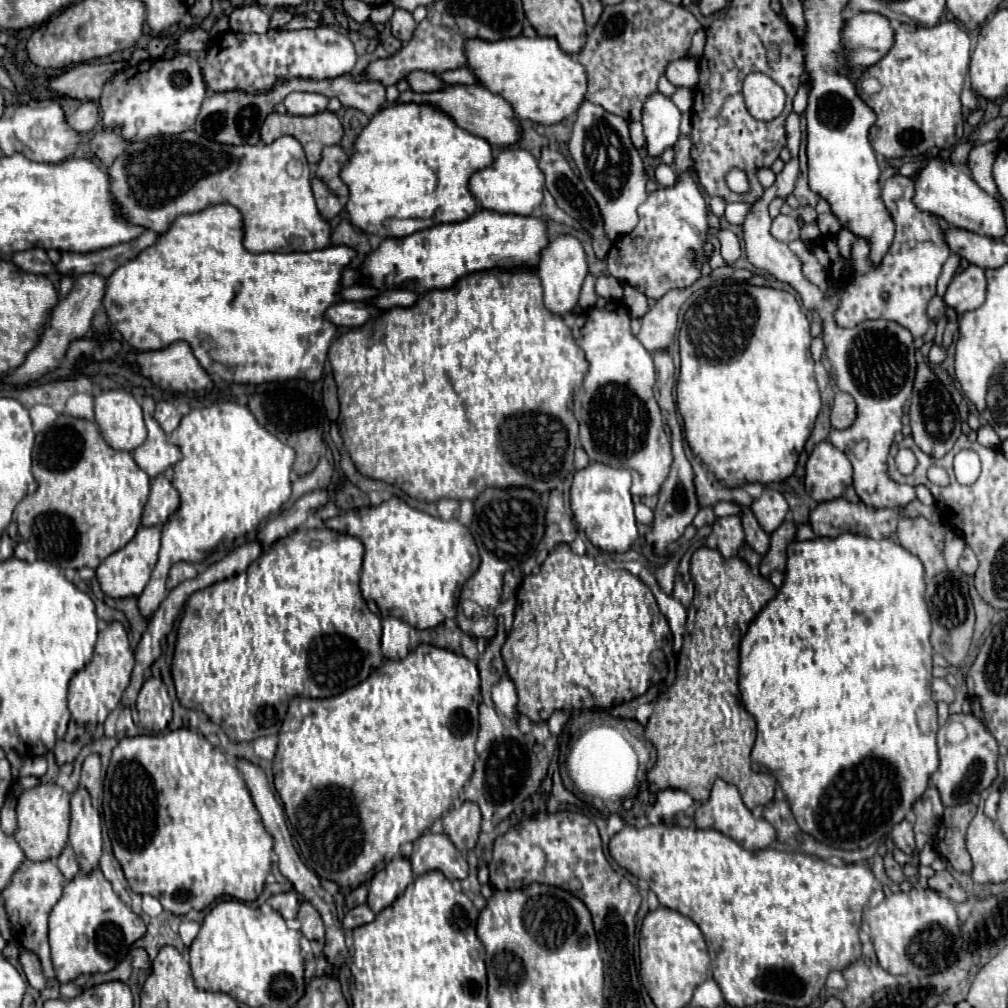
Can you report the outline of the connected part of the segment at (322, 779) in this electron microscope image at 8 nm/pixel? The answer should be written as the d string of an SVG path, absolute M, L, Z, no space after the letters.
M419 644L413 652L409 652L409 656L407 656L405 660L385 660L383 666L379 666L367 680L363 680L361 684L357 684L357 686L345 690L345 692L339 694L339 696L333 696L333 698L319 698L319 700L315 700L315 698L293 698L293 700L289 702L287 718L285 718L285 722L283 722L281 730L279 730L277 760L279 760L281 768L279 768L279 772L275 774L275 788L277 788L277 792L279 792L281 800L283 800L285 814L287 814L287 820L289 820L289 824L291 824L291 836L297 840L297 844L299 844L299 848L301 848L301 854L303 854L303 858L305 858L305 864L307 864L313 872L317 872L319 878L335 882L343 892L351 892L353 888L357 888L357 886L369 882L369 880L373 878L375 870L383 870L385 864L399 852L399 846L401 846L401 844L405 844L405 842L413 842L413 844L415 844L415 840L421 838L421 836L427 834L427 832L433 832L433 834L445 834L445 828L443 828L443 816L445 816L451 808L457 808L457 806L463 804L463 802L470 802L464 800L463 796L465 788L466 786L468 787L470 778L473 774L473 764L475 764L475 760L477 760L475 742L477 742L477 732L479 732L479 722L477 722L477 716L479 716L479 698L481 698L481 692L479 692L479 672L477 672L477 666L475 666L471 660L467 660L465 656L459 656L459 654L451 652L451 650L445 650L445 648L437 648L437 646L431 646L431 644Z

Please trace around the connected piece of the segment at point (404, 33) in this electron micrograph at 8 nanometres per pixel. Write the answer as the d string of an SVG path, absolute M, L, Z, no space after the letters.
M397 8L393 12L393 18L391 18L391 32L395 38L399 38L401 42L407 42L411 36L413 36L413 30L415 30L417 22L413 20L413 14L407 12L407 10L401 10Z

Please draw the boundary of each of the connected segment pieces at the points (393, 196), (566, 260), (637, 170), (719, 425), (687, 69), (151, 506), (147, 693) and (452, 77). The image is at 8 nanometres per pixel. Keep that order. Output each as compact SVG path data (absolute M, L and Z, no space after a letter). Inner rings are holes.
M389 104L379 110L357 136L353 152L349 156L351 160L347 160L341 172L341 180L349 188L345 210L353 226L361 228L365 234L377 234L381 238L403 238L441 222L467 220L477 208L467 182L475 170L485 168L493 162L491 144L487 140L461 130L447 114L439 112L437 108L417 104ZM401 210L405 214L419 212L425 218L407 218L401 216Z
M561 234L561 236L549 240L549 244L541 250L541 258L539 258L539 266L537 266L537 274L541 278L543 292L545 292L545 306L553 314L567 316L567 312L579 300L581 284L583 284L583 278L587 272L589 272L589 266L585 260L585 252L583 252L581 242L575 236Z
M583 100L573 124L569 152L581 172L585 188L599 204L605 236L609 240L617 240L619 236L633 232L637 224L637 206L647 198L647 174L639 152L629 140L629 124L623 118L609 114L605 108Z
M721 282L705 290L685 312L685 322L679 330L679 346L681 346L681 372L677 380L677 410L683 416L683 428L685 428L685 438L697 454L703 464L715 472L717 480L725 482L727 486L743 486L749 482L759 482L759 484L771 484L771 482L781 482L789 478L795 472L795 464L799 460L799 454L809 438L809 434L815 425L817 414L821 410L821 398L815 382L814 365L811 356L811 334L809 334L809 320L803 314L797 298L787 292L787 290L777 290L769 286L751 286L747 282Z
M691 58L673 60L671 64L667 64L665 76L675 86L689 86L689 88L693 88L697 84L697 80L699 80L699 76L697 76L697 62L691 60Z
M163 474L155 476L151 480L151 492L143 512L143 526L163 526L169 514L173 514L177 508L179 508L179 492Z
M147 678L137 696L139 722L151 732L163 732L171 720L171 700L161 678Z
M455 68L455 70L447 70L437 74L445 84L475 84L477 78L471 74L469 68Z

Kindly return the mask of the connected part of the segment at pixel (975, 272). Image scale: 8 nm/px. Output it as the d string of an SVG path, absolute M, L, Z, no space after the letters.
M971 264L967 270L955 274L955 278L951 280L951 284L943 296L943 302L945 302L945 306L953 308L961 316L963 312L975 310L983 304L985 286L987 286L987 282L985 282L983 268Z

